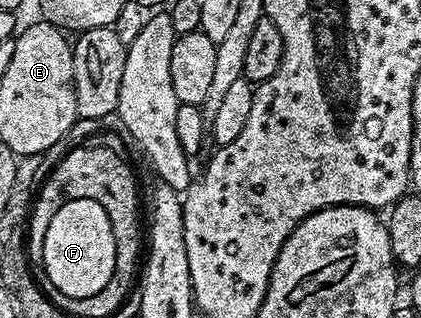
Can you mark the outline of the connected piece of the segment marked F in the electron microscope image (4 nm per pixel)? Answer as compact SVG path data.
M69 200L64 203L46 229L44 241L44 269L54 288L66 297L94 297L114 273L114 229L110 229L110 217L98 201Z

